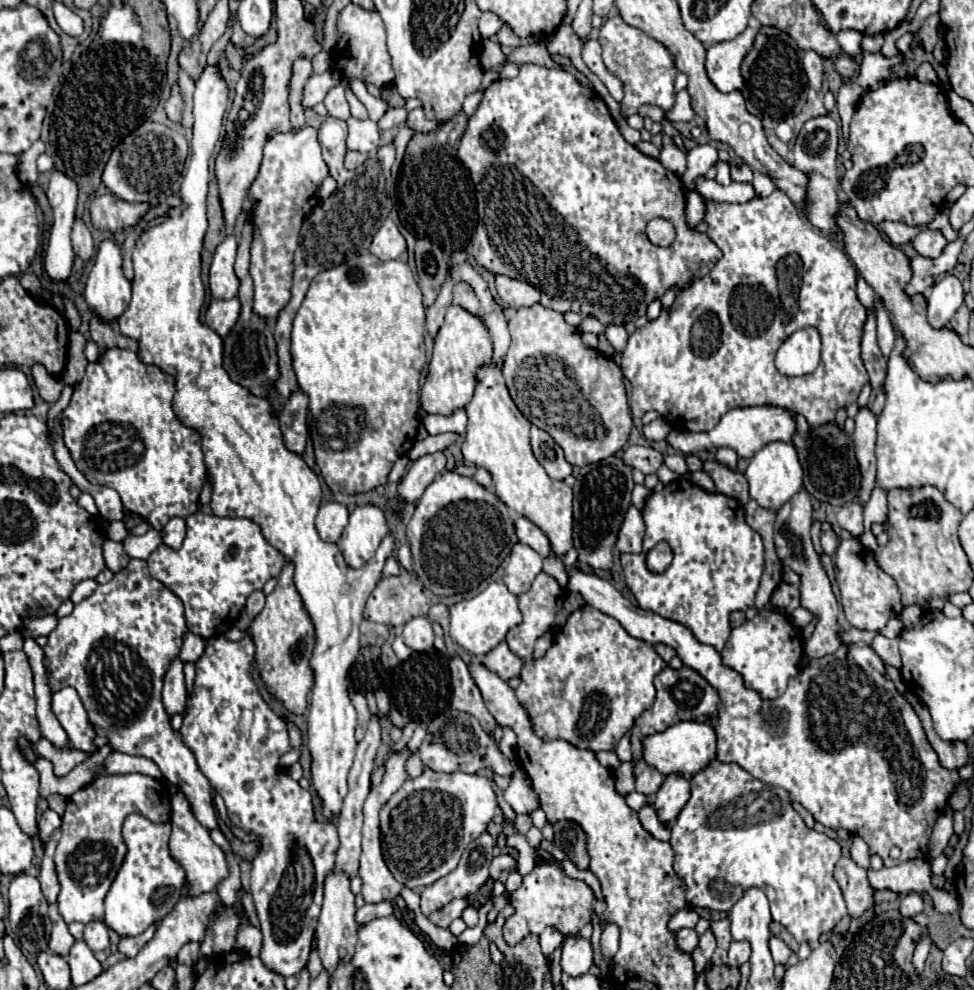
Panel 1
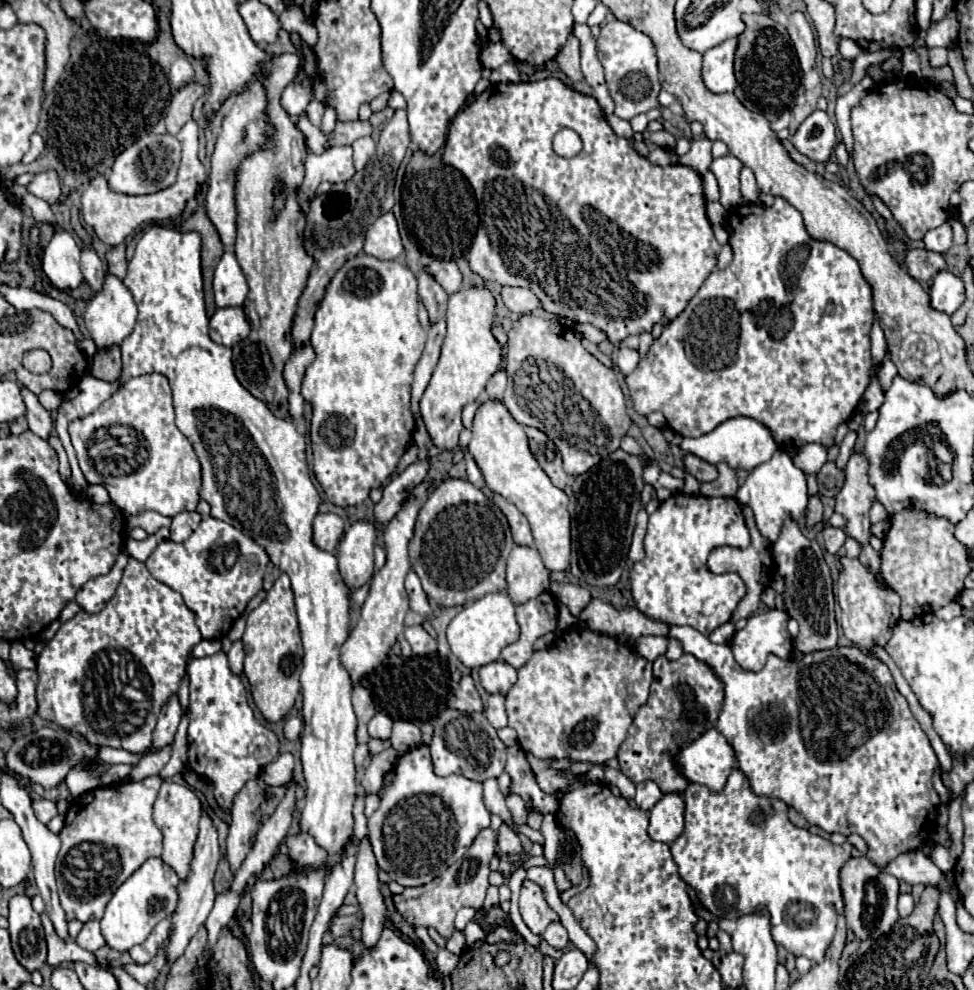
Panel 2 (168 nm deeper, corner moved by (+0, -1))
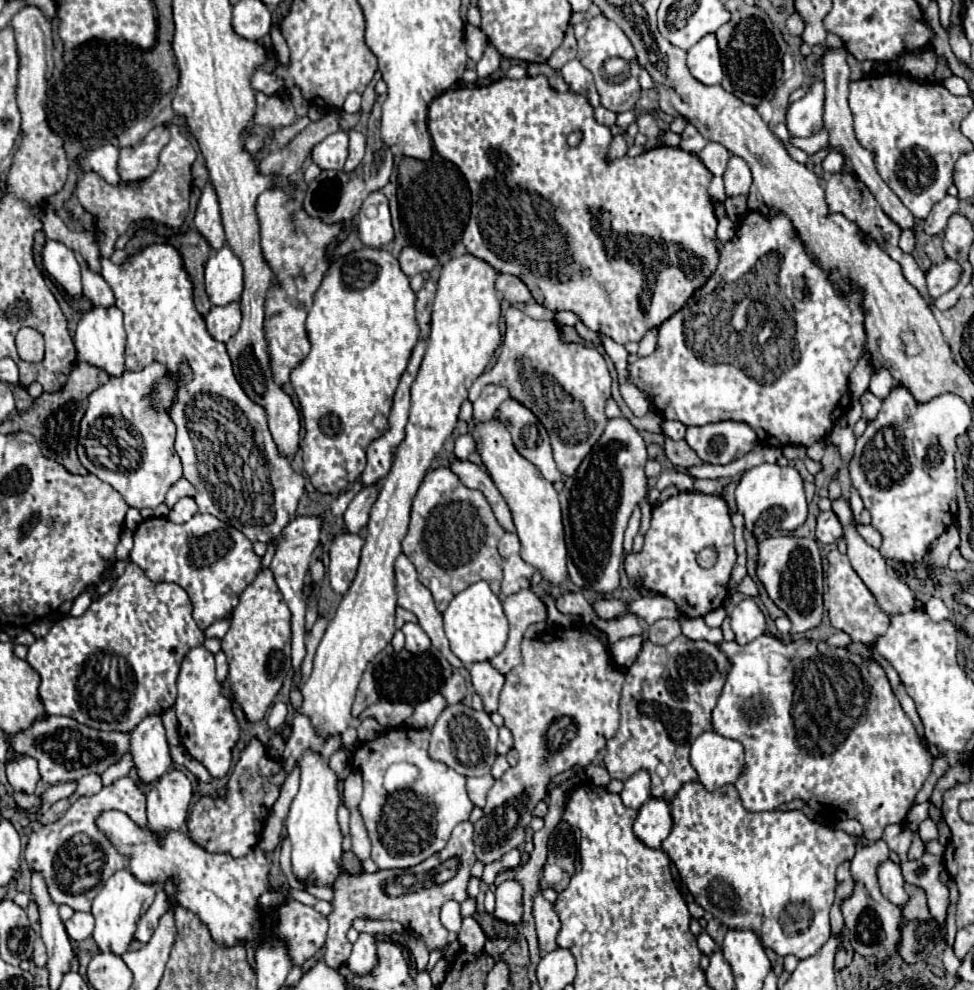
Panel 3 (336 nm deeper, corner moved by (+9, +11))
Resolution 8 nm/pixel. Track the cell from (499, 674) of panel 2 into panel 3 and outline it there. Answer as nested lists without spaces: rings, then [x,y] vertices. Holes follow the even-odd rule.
[[[481,661],[481,663],[471,665],[471,681],[473,681],[475,691],[485,701],[485,711],[493,713],[497,709],[499,693],[505,685],[505,675],[495,671],[495,667],[489,661]]]

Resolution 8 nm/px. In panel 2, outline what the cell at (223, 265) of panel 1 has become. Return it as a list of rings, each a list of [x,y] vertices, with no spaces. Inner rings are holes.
[[[224,253],[214,271],[214,297],[218,307],[242,307],[248,295],[244,273],[234,253]]]

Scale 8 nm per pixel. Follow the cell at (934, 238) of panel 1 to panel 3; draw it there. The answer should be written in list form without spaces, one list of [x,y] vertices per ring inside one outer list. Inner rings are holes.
[[[947,195],[943,201],[939,201],[933,209],[931,209],[931,213],[929,213],[929,217],[925,219],[925,233],[927,235],[939,235],[939,233],[943,233],[943,229],[947,227],[947,219],[953,215],[953,213],[957,213],[957,197],[951,197],[951,195]]]

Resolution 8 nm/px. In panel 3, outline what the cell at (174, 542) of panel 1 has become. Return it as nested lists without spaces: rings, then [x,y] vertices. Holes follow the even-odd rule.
[[[183,497],[183,499],[179,499],[179,501],[173,505],[173,509],[169,511],[167,519],[173,521],[173,523],[185,523],[185,521],[189,521],[195,513],[197,513],[197,503],[193,501],[193,497]]]

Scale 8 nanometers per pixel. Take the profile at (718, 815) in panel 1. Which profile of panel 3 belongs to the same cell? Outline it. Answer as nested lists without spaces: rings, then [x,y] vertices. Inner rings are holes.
[[[689,781],[685,783],[679,793],[675,795],[675,799],[671,801],[671,815],[673,815],[673,829],[669,833],[669,837],[663,841],[661,849],[669,855],[669,859],[675,863],[675,867],[679,869],[679,875],[681,875],[681,881],[687,885],[687,889],[691,891],[691,895],[695,897],[695,901],[705,909],[709,911],[711,915],[715,917],[721,917],[721,921],[727,925],[727,927],[739,927],[739,929],[753,929],[763,947],[769,947],[773,949],[777,955],[789,955],[793,953],[795,957],[799,959],[807,959],[811,955],[815,955],[823,943],[829,939],[829,909],[833,905],[833,899],[835,899],[835,887],[837,887],[837,881],[835,881],[835,869],[843,863],[843,861],[849,861],[853,855],[855,855],[855,841],[851,835],[847,835],[845,831],[839,831],[839,829],[831,829],[831,827],[823,827],[811,819],[807,819],[801,811],[767,811],[767,813],[751,813],[743,807],[741,803],[741,797],[735,789],[735,785],[723,785],[721,789],[717,791],[707,791],[699,781]]]

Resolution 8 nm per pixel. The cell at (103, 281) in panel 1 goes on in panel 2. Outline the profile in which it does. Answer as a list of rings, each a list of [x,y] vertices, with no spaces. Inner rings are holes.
[[[106,275],[102,291],[92,297],[92,301],[86,307],[86,315],[84,315],[84,323],[90,333],[90,339],[96,343],[96,351],[104,351],[114,345],[122,345],[124,337],[128,337],[134,329],[136,313],[138,313],[136,303],[134,303],[130,291],[124,287],[124,283],[114,275]]]

